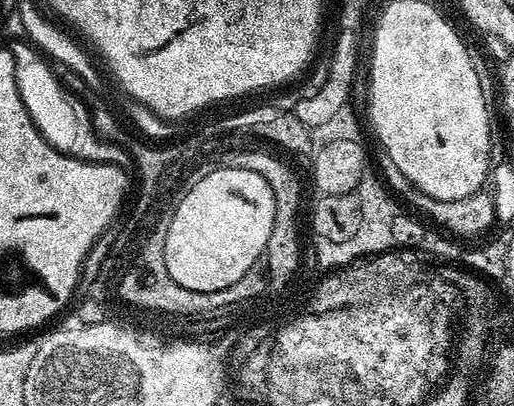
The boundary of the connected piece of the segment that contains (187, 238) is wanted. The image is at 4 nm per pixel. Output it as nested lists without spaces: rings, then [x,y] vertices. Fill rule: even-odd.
[[[217,169],[207,178],[200,179],[179,202],[167,230],[165,257],[171,278],[175,278],[179,286],[187,286],[187,290],[196,292],[218,292],[231,286],[231,282],[239,282],[239,278],[251,270],[253,263],[266,255],[271,226],[279,218],[277,208],[279,201],[271,194],[271,186],[267,186],[255,170]]]

